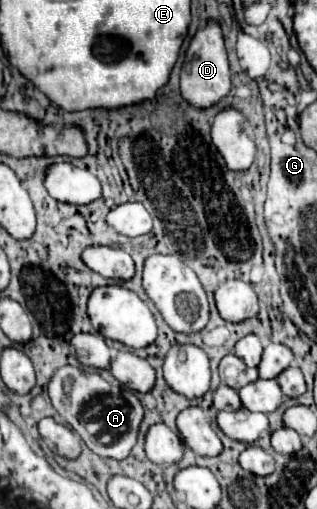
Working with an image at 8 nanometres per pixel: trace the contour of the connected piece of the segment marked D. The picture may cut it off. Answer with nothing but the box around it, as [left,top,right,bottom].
[180,23,230,109]

